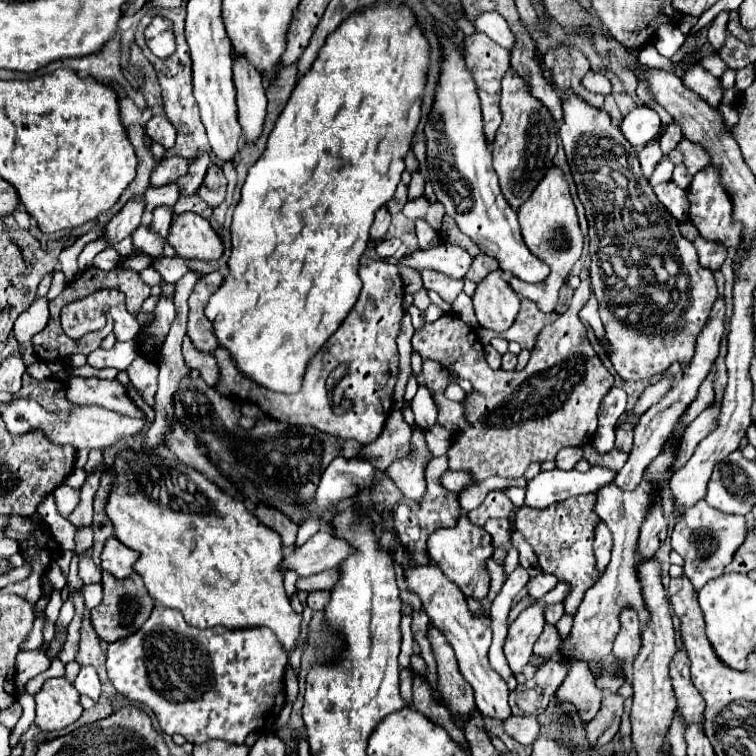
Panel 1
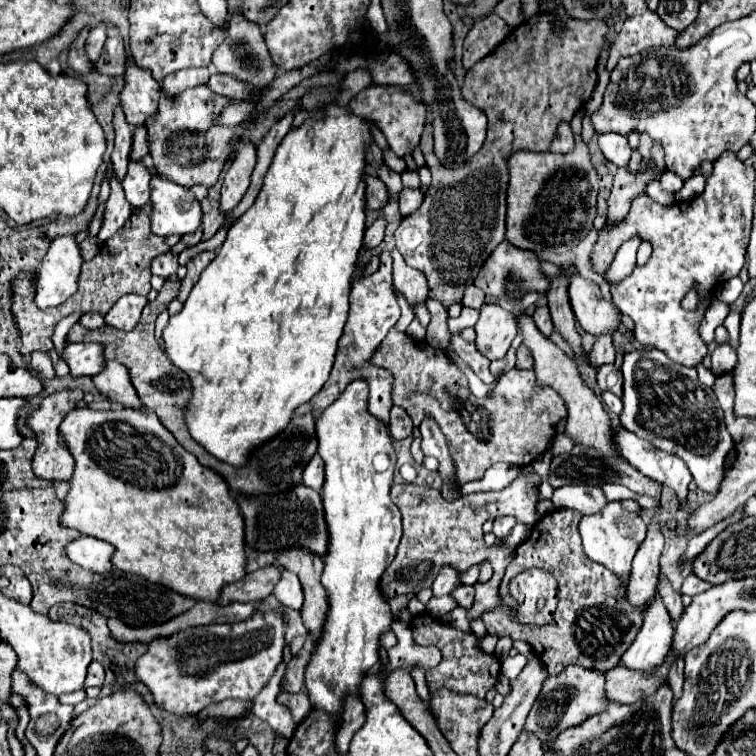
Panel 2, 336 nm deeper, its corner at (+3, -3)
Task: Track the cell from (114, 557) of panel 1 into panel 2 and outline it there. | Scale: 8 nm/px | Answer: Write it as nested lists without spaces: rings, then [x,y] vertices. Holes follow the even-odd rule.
[[[80,536],[80,540],[74,540],[72,544],[68,544],[66,552],[72,562],[76,562],[86,570],[92,570],[98,574],[112,570],[114,546],[104,540],[96,540],[92,536]]]

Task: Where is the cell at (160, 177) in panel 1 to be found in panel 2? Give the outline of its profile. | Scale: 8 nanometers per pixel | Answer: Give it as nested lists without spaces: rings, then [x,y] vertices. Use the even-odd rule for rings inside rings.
[[[140,162],[128,164],[128,174],[122,182],[122,188],[126,192],[126,200],[134,208],[140,208],[150,200],[150,192],[152,192],[150,182],[152,182],[152,174],[144,164],[140,164]]]

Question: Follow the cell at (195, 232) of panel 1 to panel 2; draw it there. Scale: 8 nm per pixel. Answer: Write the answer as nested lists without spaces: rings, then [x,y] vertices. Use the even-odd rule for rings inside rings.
[[[154,178],[150,200],[154,202],[150,220],[156,236],[192,234],[202,224],[202,208],[190,188],[172,184],[166,178]]]

